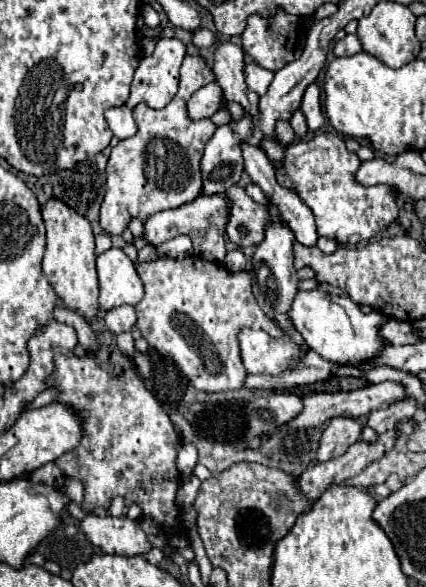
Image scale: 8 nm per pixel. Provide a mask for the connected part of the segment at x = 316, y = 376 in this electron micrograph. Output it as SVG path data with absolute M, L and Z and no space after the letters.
M309 350L305 360L297 368L283 372L279 378L249 374L245 380L245 386L247 388L263 388L263 390L269 390L269 388L281 390L281 388L291 388L291 386L305 386L305 384L313 384L313 382L329 378L331 372L337 368L339 366L329 364L327 360L321 360L321 356L317 356L313 350Z

